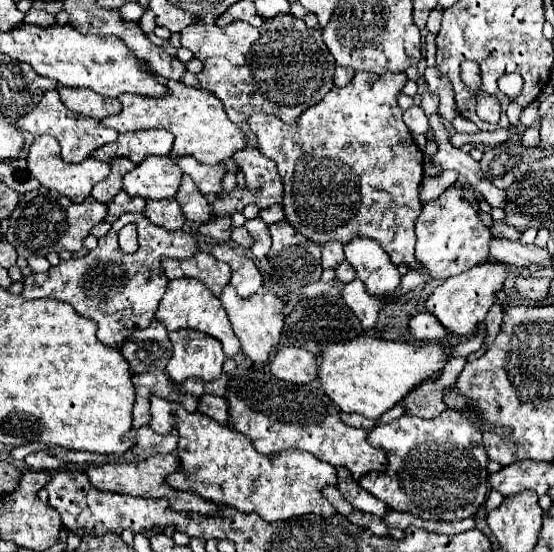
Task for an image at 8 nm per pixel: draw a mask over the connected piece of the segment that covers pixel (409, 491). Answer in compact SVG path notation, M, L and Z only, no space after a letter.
M447 408L431 420L401 416L391 424L373 426L369 442L391 452L391 462L385 472L363 476L359 486L381 498L391 510L409 512L421 520L453 522L475 516L485 504L489 458L481 442L481 430L463 414Z

